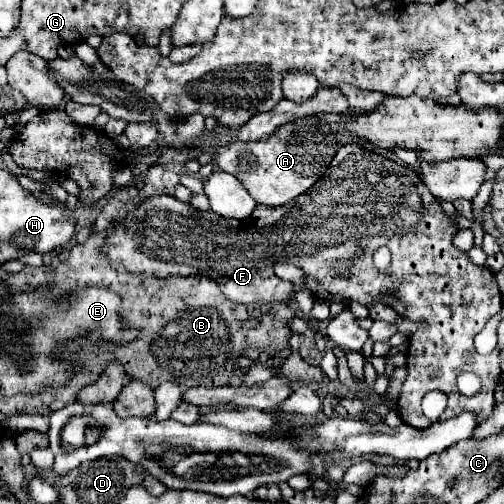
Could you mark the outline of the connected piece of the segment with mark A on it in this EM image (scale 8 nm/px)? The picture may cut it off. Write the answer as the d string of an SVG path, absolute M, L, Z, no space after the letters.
M303 118L279 126L267 140L235 142L217 148L217 166L231 172L257 204L283 206L295 196L305 194L325 174L337 148L335 132L327 122L321 118Z

